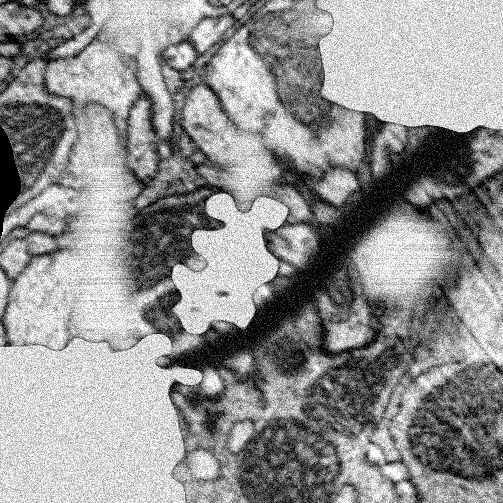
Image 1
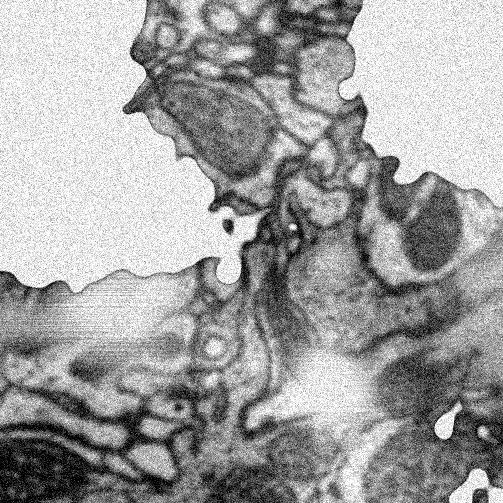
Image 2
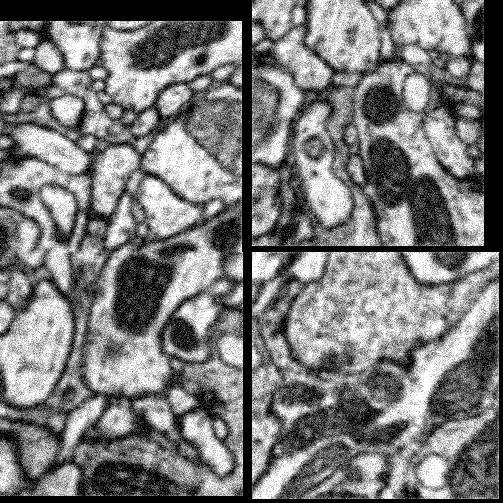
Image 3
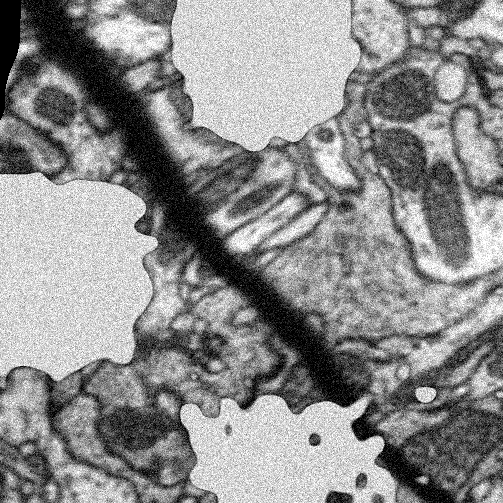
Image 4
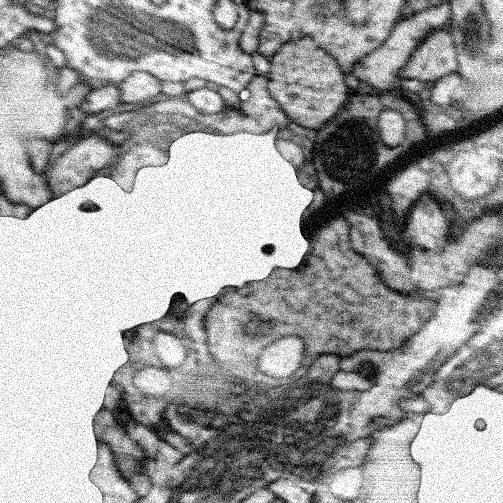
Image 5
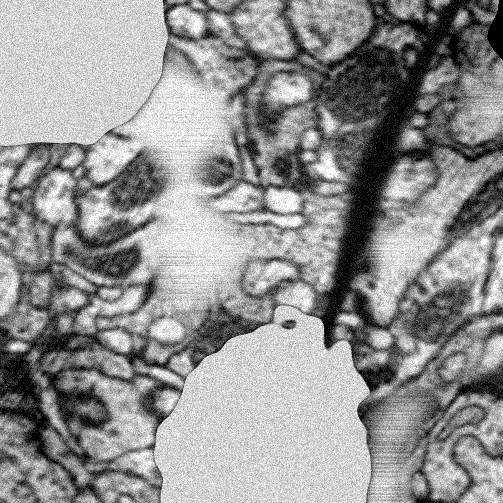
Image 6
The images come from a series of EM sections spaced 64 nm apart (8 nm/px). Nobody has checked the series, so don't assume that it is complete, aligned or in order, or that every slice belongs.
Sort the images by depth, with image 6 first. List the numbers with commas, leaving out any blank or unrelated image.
6, 5, 4, 3, 2, 1

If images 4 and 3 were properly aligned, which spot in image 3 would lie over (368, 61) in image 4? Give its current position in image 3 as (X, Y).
(353, 62)

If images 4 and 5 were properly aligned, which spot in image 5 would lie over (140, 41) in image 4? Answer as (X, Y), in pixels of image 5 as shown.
(99, 70)

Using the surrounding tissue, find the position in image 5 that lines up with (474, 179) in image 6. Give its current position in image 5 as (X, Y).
(477, 236)

